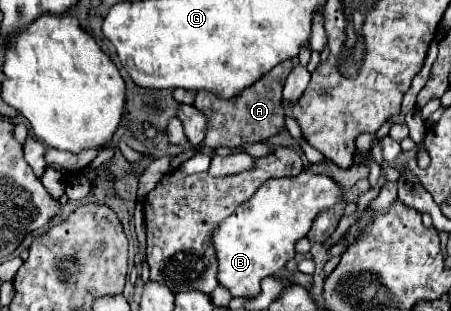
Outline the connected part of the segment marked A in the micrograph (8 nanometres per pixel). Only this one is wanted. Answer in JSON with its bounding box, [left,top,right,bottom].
[196,61,292,147]

